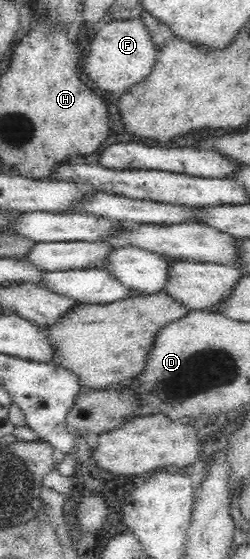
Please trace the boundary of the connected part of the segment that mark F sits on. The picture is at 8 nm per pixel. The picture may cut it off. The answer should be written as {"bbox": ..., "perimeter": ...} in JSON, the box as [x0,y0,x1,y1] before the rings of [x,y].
{"bbox":[82,19,158,96],"perimeter":[[[106,19],[96,29],[96,36],[90,42],[90,48],[84,52],[82,68],[98,90],[119,96],[152,72],[158,51],[140,19]]]}

